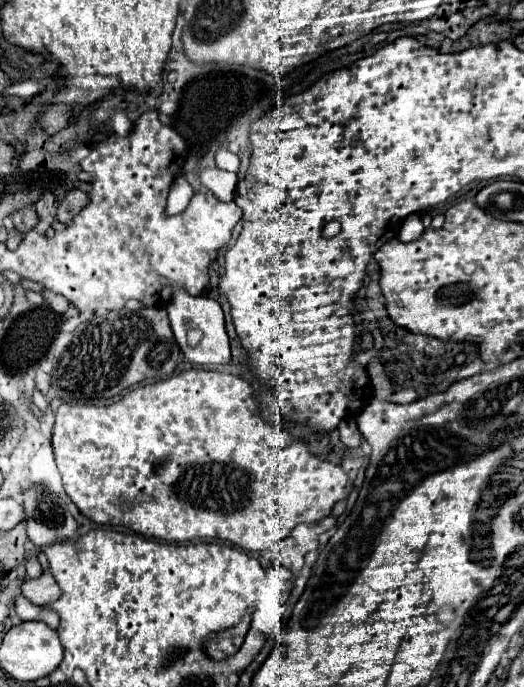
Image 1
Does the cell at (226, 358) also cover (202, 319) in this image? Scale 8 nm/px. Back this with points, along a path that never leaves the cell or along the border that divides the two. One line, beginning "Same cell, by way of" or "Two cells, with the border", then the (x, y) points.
Same cell, by way of (215, 339)

